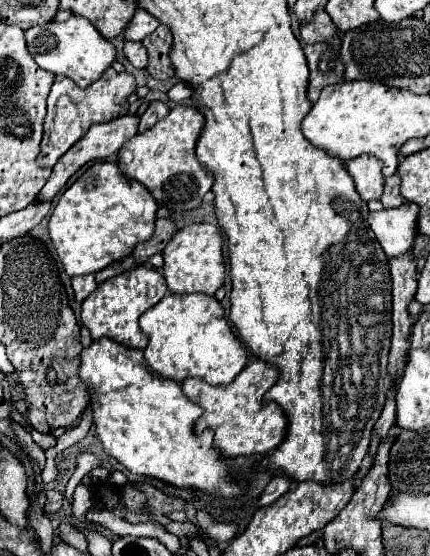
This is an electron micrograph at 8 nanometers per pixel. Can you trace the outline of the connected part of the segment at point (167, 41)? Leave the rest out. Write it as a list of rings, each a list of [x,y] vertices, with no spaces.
[[[159,26],[153,34],[149,34],[143,40],[143,46],[147,48],[149,54],[149,66],[147,72],[157,78],[157,80],[169,80],[171,76],[175,76],[169,52],[173,46],[173,34],[167,26]]]

